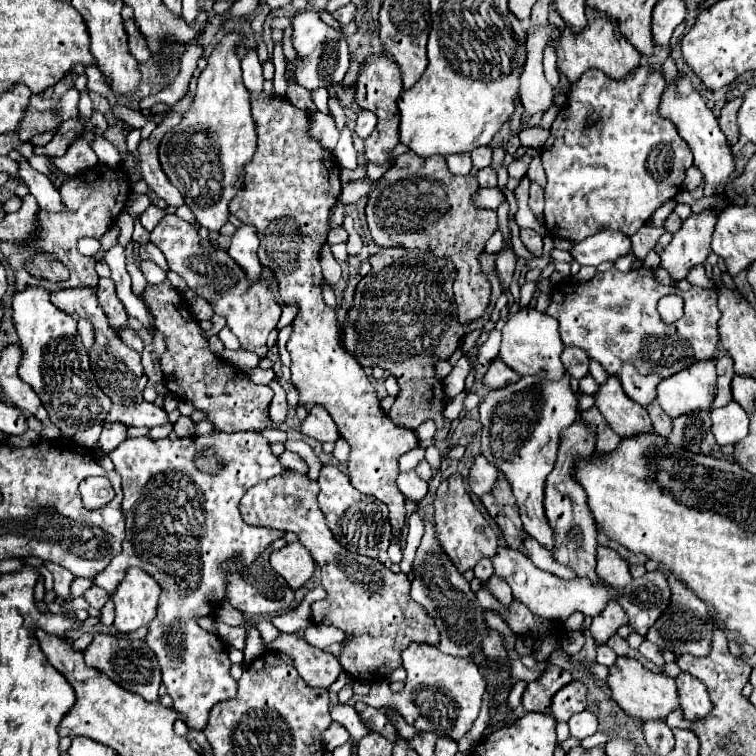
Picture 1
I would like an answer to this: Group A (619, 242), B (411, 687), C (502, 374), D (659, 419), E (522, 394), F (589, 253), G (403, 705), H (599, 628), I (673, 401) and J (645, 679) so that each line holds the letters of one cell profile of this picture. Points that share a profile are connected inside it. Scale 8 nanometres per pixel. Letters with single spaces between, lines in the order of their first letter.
A F
B G
C
D
E
H
I
J

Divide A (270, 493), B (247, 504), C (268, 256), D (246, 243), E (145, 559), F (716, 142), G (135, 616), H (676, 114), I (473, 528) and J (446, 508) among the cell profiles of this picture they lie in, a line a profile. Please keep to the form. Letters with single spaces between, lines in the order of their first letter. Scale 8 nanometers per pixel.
A B
C
D
E
F H
G
I J

